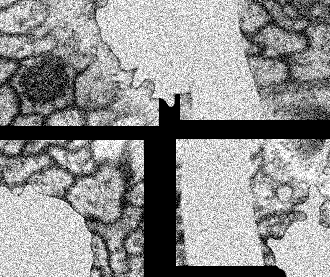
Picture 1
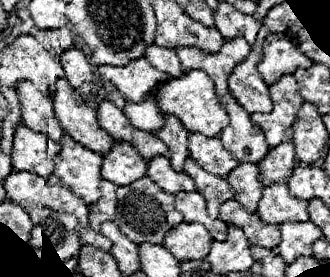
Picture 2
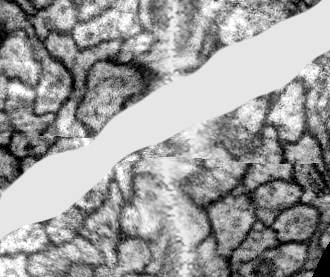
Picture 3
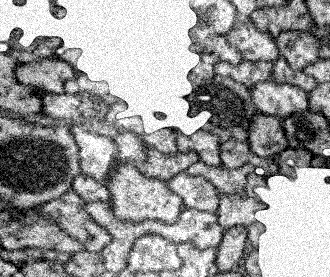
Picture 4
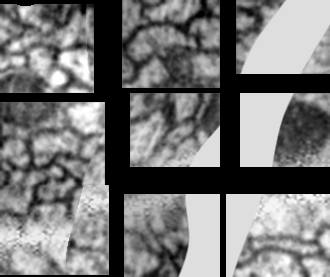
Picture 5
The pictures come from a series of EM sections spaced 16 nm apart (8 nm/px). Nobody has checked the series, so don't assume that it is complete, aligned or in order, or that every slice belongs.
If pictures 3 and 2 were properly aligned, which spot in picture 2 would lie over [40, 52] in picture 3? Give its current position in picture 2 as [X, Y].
[255, 55]

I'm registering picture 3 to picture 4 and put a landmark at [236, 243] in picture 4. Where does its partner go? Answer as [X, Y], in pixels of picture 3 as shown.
[3, 166]

